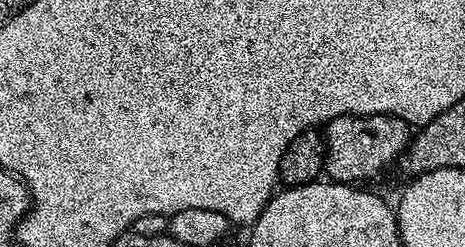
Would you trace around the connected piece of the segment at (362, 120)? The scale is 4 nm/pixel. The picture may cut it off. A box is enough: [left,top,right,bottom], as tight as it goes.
[322,114,410,184]

